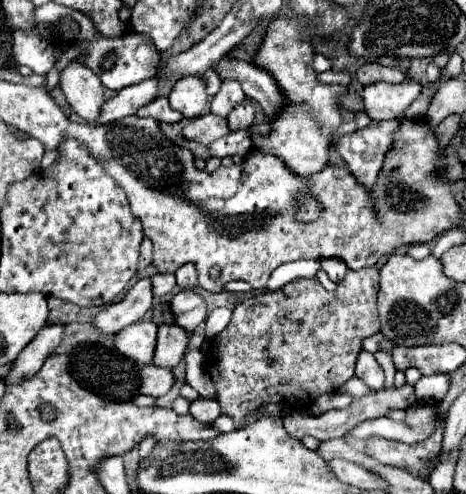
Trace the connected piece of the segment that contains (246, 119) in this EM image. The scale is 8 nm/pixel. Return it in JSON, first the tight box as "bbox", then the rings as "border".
{"bbox":[227,100,255,130],"border":[[[243,100],[241,104],[237,104],[229,114],[227,114],[227,124],[231,130],[241,130],[253,124],[255,118],[255,106],[251,100]]]}

